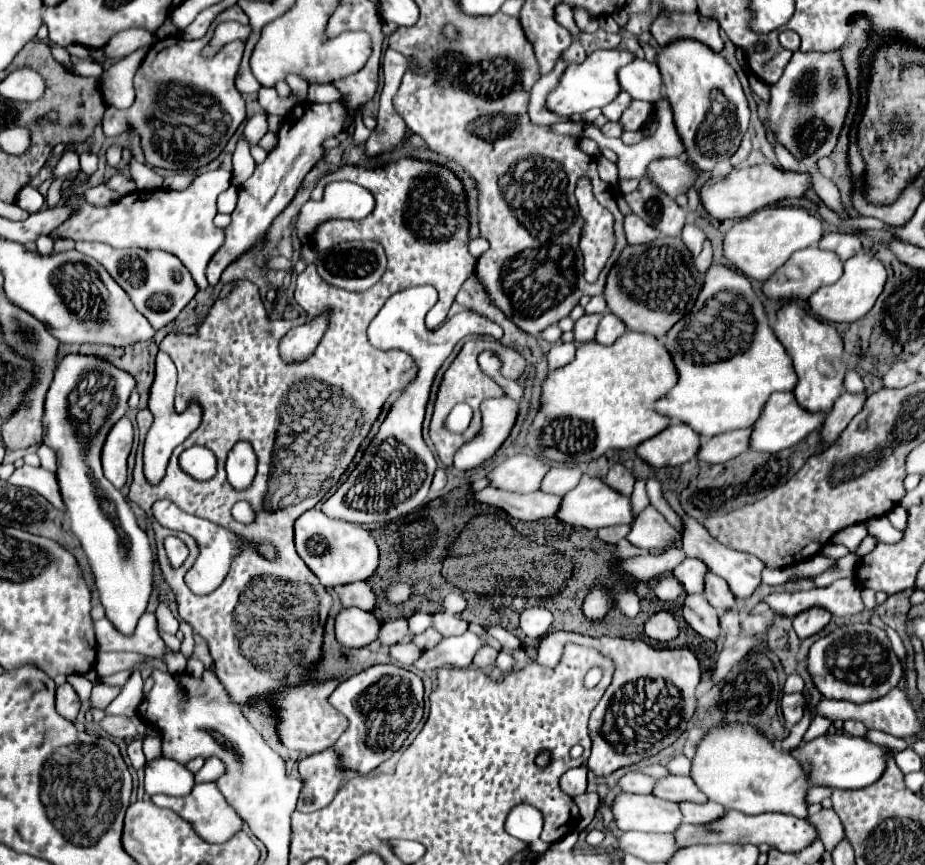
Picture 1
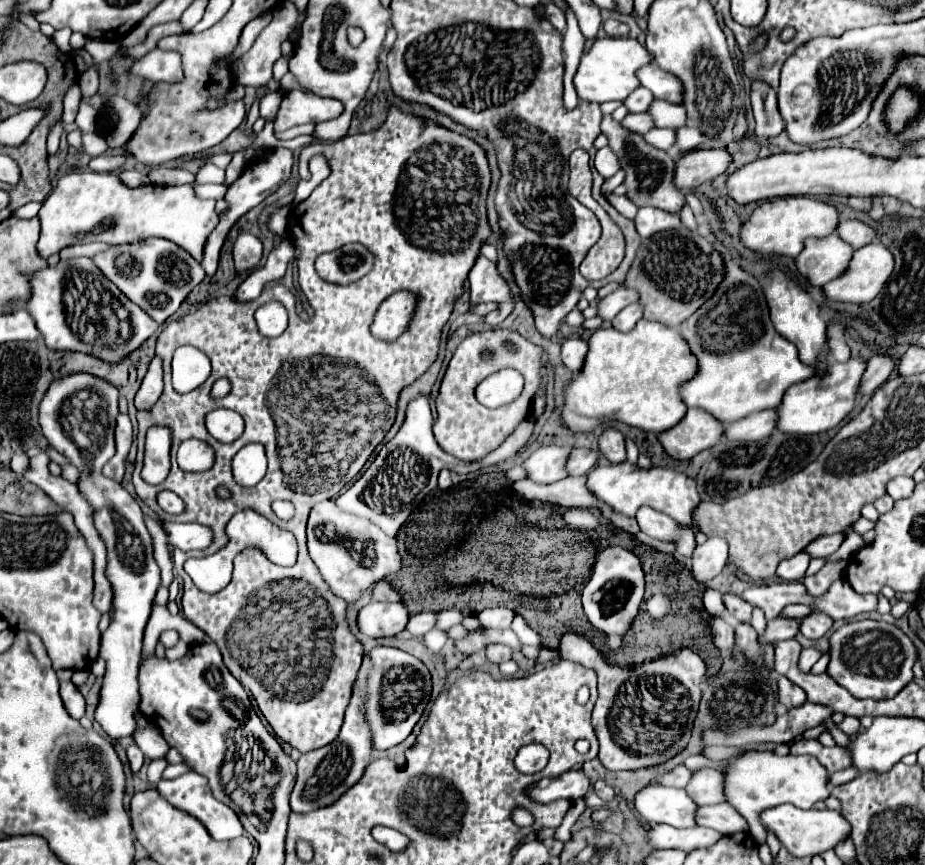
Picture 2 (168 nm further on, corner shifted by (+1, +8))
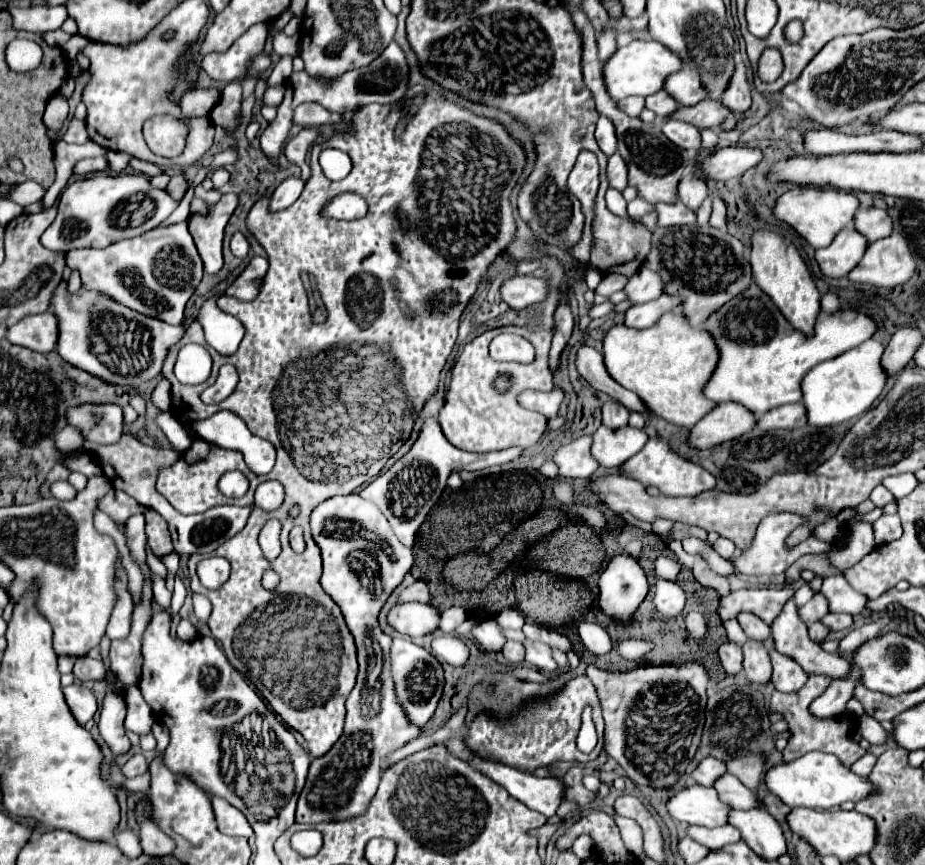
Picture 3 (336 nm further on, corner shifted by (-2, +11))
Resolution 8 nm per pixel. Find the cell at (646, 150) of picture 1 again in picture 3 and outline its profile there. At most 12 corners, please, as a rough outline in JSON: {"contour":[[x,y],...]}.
{"contour":[[607,189],[607,207],[615,215],[627,217],[627,201],[617,189]]}

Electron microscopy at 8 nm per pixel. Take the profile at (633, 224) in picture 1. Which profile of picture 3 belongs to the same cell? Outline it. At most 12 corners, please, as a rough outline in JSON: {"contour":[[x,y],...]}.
{"contour":[[657,203],[657,227],[693,225],[683,203]]}

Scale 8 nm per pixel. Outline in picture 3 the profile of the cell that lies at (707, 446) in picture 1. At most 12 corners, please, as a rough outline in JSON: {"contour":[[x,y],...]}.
{"contour":[[801,403],[781,405],[757,419],[763,431],[797,429],[807,421]]}

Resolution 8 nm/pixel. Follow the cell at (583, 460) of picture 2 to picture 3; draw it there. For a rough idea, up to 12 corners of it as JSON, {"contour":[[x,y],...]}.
{"contour":[[599,427],[591,455],[613,469],[647,443],[643,429]]}

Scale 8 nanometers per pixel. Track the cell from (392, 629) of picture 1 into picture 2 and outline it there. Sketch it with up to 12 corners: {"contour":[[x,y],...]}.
{"contour":[[418,614],[410,618],[408,630],[424,636],[436,626],[436,614]]}

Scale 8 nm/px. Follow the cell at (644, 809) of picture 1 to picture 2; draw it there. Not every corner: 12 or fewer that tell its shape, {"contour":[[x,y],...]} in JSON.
{"contour":[[650,784],[636,794],[648,822],[696,826],[696,802],[680,788]]}

